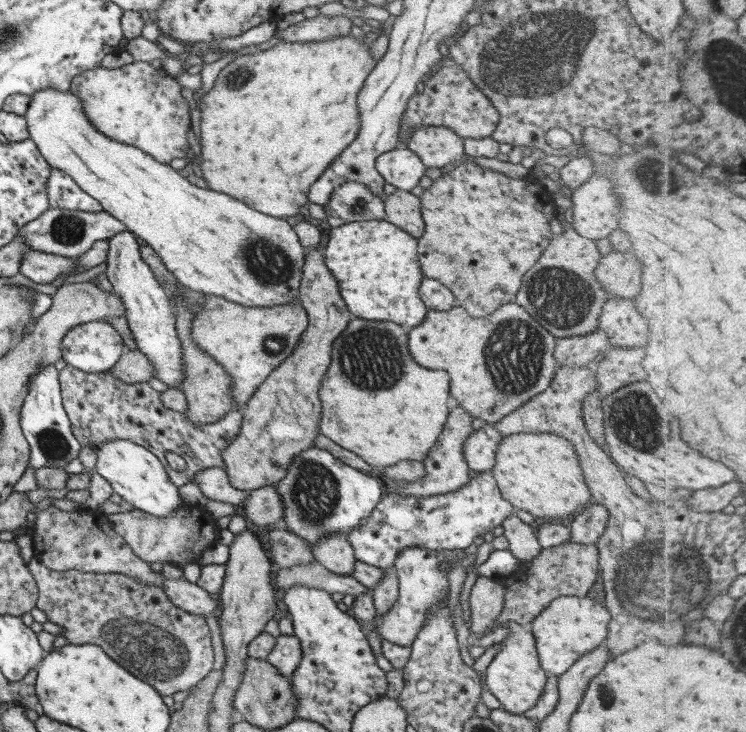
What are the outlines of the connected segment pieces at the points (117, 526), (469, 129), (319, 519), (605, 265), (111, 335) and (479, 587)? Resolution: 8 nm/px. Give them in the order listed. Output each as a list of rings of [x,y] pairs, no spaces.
[[[181,504],[167,517],[154,517],[137,509],[107,515],[113,530],[143,562],[168,562],[177,568],[191,566],[205,549],[218,543],[218,527],[213,517],[201,506]]]
[[[441,57],[433,74],[424,78],[419,90],[407,101],[399,125],[397,148],[405,146],[410,134],[421,126],[442,126],[468,141],[491,136],[498,120],[500,116],[496,109],[469,76],[465,75],[455,61]]]
[[[314,447],[295,455],[287,465],[285,476],[273,488],[283,502],[282,520],[286,530],[303,538],[311,548],[329,534],[347,535],[369,516],[385,493],[378,478],[365,476],[329,452]]]
[[[609,252],[605,254],[597,268],[595,278],[601,288],[615,298],[633,298],[639,292],[641,266],[629,252]]]
[[[105,320],[86,322],[61,337],[61,358],[87,373],[108,371],[125,350],[121,337]]]
[[[478,576],[470,589],[471,625],[473,634],[481,635],[493,626],[493,620],[503,608],[508,580]]]

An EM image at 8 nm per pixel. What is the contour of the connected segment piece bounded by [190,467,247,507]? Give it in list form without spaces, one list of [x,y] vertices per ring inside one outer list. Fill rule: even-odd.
[[[207,467],[199,470],[193,474],[190,482],[201,490],[205,498],[228,502],[233,507],[241,506],[243,499],[247,497],[247,491],[233,489],[230,486],[222,467]]]

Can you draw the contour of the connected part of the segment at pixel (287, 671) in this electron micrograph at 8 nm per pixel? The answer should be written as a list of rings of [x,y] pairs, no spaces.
[[[279,635],[273,648],[264,658],[281,676],[289,676],[301,660],[301,646],[295,636]]]

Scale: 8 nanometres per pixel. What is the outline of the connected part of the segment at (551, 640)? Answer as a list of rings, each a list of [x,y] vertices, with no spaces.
[[[559,596],[553,598],[533,620],[527,624],[534,637],[539,666],[549,675],[561,676],[585,652],[602,645],[607,634],[609,614],[602,601],[587,596]]]

